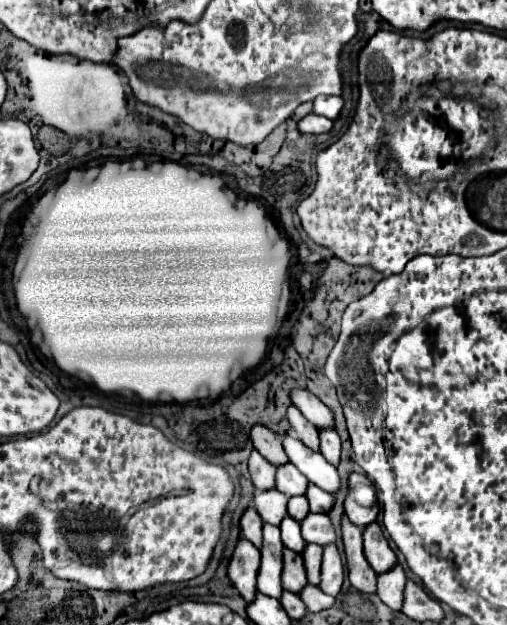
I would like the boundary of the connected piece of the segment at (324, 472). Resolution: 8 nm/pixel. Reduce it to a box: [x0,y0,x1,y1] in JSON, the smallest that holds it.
[280,434,340,494]

